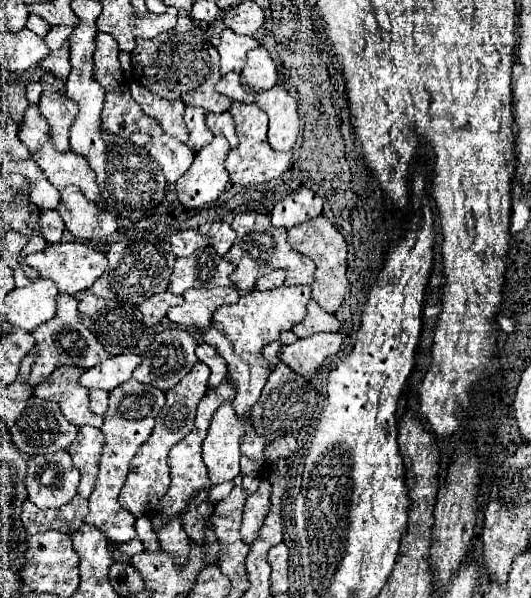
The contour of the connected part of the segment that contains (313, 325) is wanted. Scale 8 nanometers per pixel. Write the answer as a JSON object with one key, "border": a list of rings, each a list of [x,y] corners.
{"border":[[[308,301],[308,309],[306,309],[306,317],[304,321],[296,323],[292,327],[292,331],[298,335],[298,337],[310,337],[314,333],[320,333],[320,331],[326,331],[326,333],[336,333],[340,329],[340,323],[334,315],[326,313],[316,301]]]}

